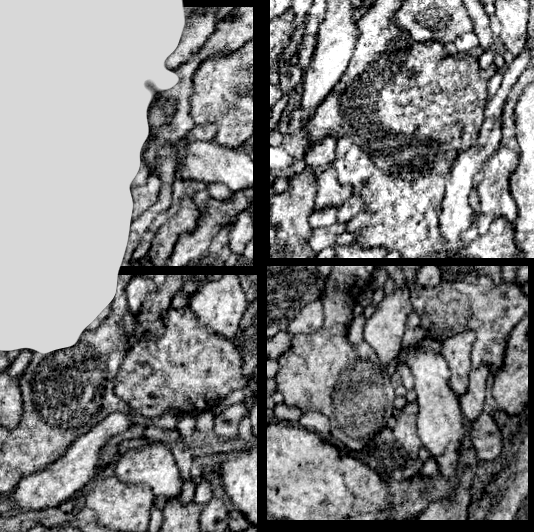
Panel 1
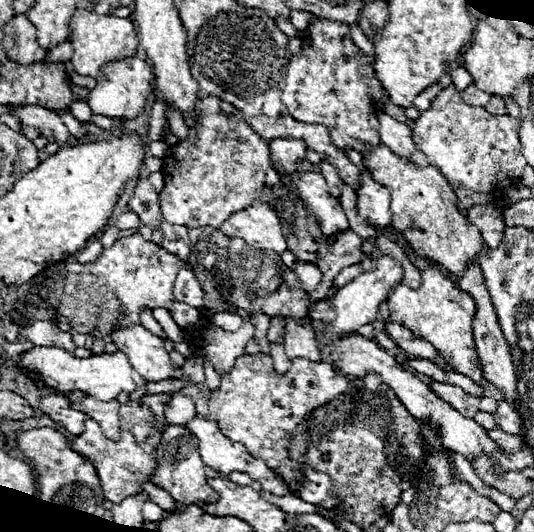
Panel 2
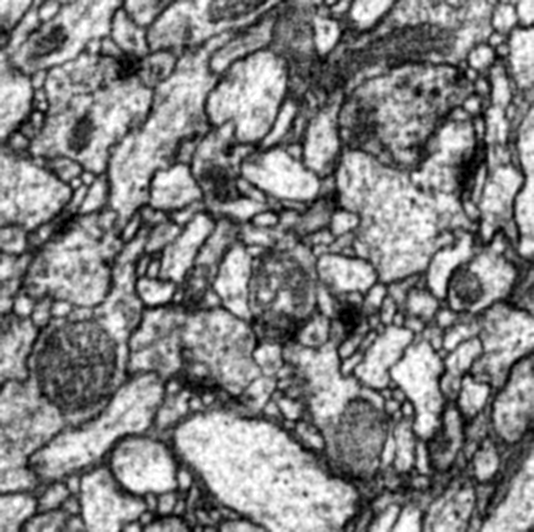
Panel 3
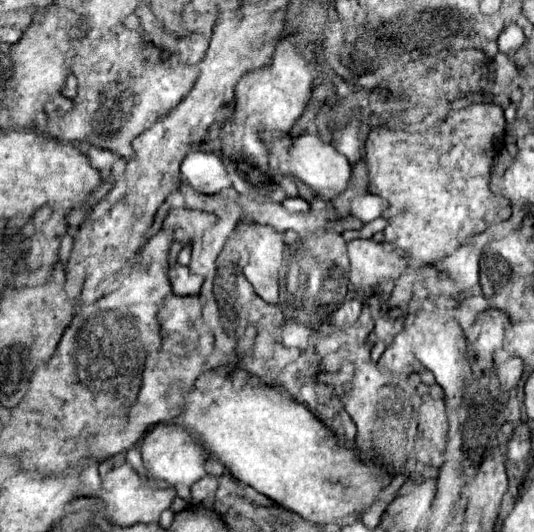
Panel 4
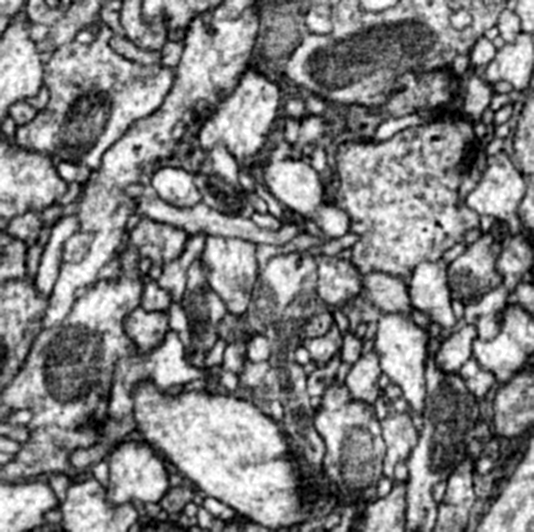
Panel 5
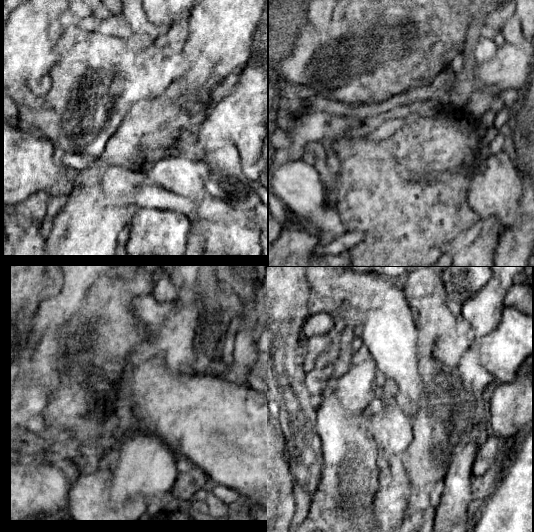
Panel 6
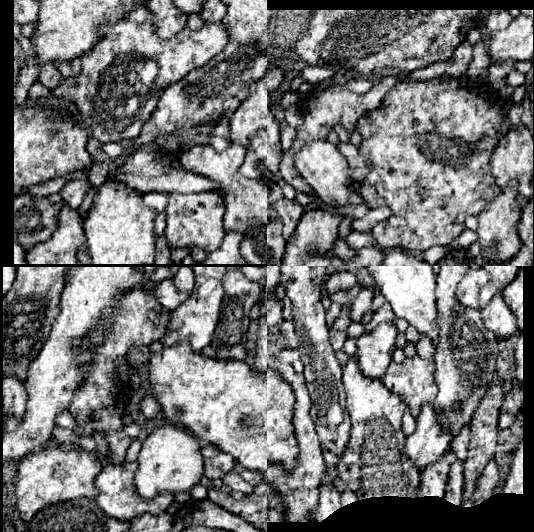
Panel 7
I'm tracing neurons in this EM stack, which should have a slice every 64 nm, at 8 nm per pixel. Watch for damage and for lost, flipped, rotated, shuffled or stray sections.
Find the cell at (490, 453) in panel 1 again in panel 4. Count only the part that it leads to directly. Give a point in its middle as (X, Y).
(519, 446)

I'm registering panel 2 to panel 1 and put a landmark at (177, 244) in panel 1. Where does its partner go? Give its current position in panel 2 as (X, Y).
(320, 212)

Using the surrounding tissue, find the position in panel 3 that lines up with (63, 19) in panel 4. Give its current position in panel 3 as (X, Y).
(34, 32)

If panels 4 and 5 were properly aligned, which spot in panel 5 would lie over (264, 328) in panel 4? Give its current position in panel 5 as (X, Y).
(233, 342)

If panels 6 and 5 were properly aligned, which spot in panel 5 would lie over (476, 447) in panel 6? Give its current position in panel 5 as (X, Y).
(479, 447)

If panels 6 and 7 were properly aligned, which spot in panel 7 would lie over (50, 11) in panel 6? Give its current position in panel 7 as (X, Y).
(79, 0)

